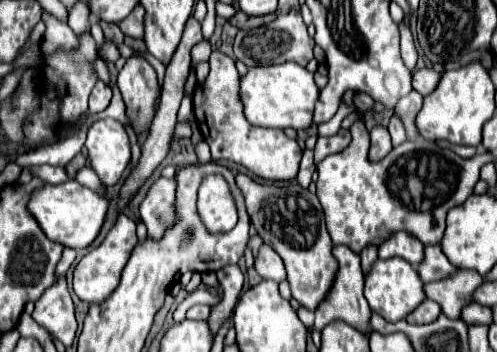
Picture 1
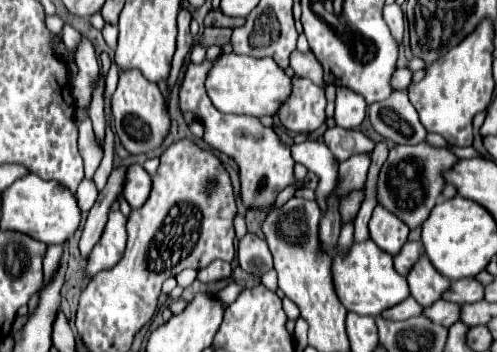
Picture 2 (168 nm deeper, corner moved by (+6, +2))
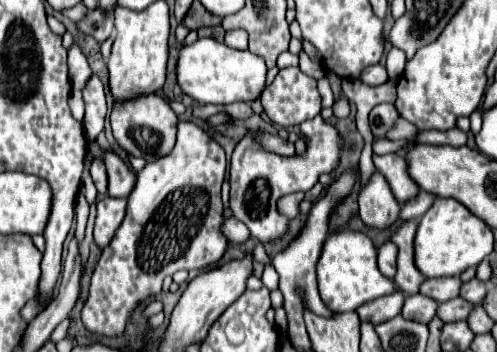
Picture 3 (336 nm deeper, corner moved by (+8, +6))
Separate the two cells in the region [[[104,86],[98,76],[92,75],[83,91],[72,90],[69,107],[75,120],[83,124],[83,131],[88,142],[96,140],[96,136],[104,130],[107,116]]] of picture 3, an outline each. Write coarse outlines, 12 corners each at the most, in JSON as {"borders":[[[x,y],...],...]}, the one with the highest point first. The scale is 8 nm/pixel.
{"borders":[[[92,75],[83,89],[82,121],[88,142],[104,130],[104,86]],[[72,90],[69,107],[75,120],[85,115],[83,91]]]}

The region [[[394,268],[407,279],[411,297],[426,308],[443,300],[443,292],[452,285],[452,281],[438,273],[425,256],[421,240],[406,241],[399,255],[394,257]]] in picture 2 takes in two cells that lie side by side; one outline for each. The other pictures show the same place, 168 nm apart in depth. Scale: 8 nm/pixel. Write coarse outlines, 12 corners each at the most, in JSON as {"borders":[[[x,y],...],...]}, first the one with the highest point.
{"borders":[[[421,240],[406,241],[394,268],[405,277],[425,251]],[[425,255],[405,278],[411,297],[426,308],[443,300],[452,281]]]}

